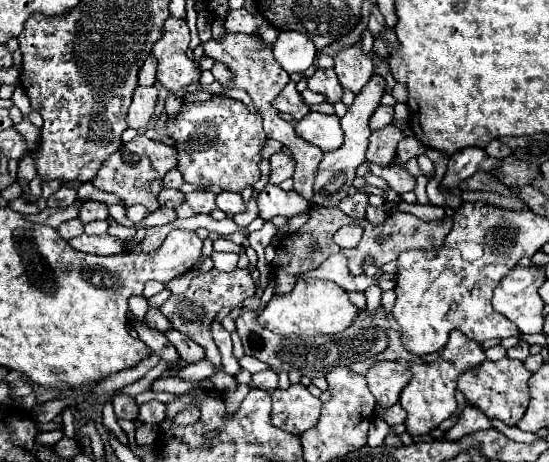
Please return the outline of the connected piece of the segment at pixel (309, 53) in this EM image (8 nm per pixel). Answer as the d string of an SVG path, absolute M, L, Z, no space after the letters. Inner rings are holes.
M281 32L273 44L273 54L287 74L303 74L313 64L317 50L305 34Z

